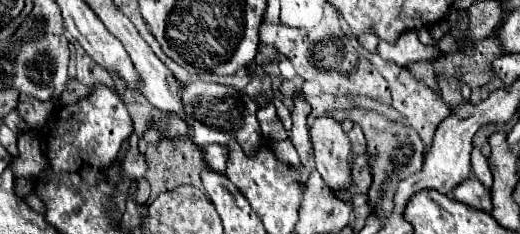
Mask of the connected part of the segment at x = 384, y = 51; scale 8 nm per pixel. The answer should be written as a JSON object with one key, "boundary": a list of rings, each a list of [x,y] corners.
{"boundary":[[[405,31],[395,43],[379,41],[377,53],[383,59],[393,61],[401,67],[407,67],[409,63],[419,63],[419,61],[437,61],[443,55],[435,45],[419,43],[415,31]]]}

